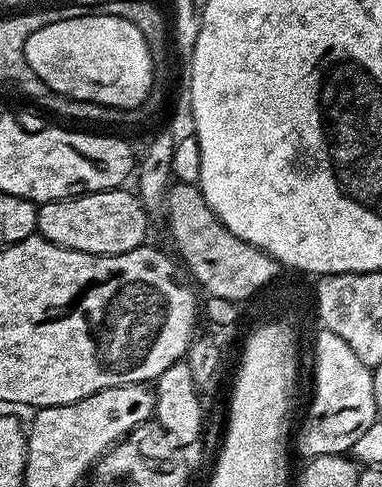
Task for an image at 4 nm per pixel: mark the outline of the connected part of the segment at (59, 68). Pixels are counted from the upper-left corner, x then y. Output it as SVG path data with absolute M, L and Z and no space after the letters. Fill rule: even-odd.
M82 16L46 25L28 37L26 55L33 73L53 94L65 95L79 104L98 103L102 107L131 109L139 107L152 89L153 61L144 34L131 21L119 16Z

